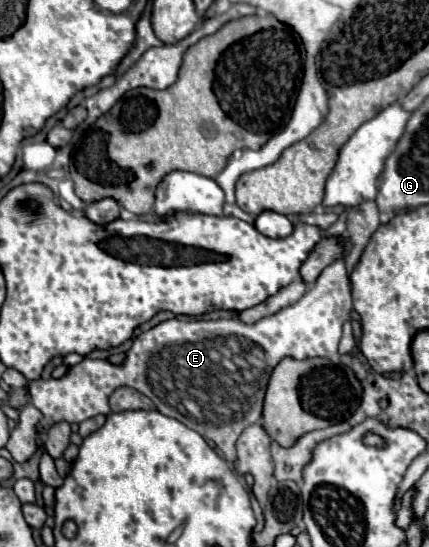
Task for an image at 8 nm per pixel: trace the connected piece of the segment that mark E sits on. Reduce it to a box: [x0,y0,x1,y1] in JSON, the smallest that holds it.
[25,260,351,462]

